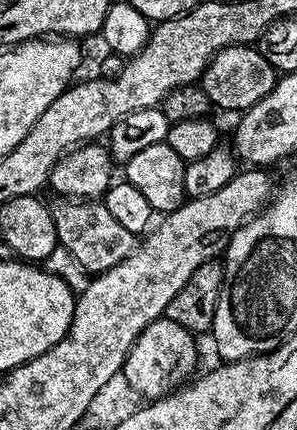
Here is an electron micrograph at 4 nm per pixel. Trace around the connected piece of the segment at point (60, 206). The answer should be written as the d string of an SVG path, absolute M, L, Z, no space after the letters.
M64 197L52 204L55 233L60 247L67 249L71 257L81 266L81 270L90 276L102 275L107 269L119 265L133 250L136 249L139 239L131 233L131 229L123 229L111 212L101 201L74 201Z

